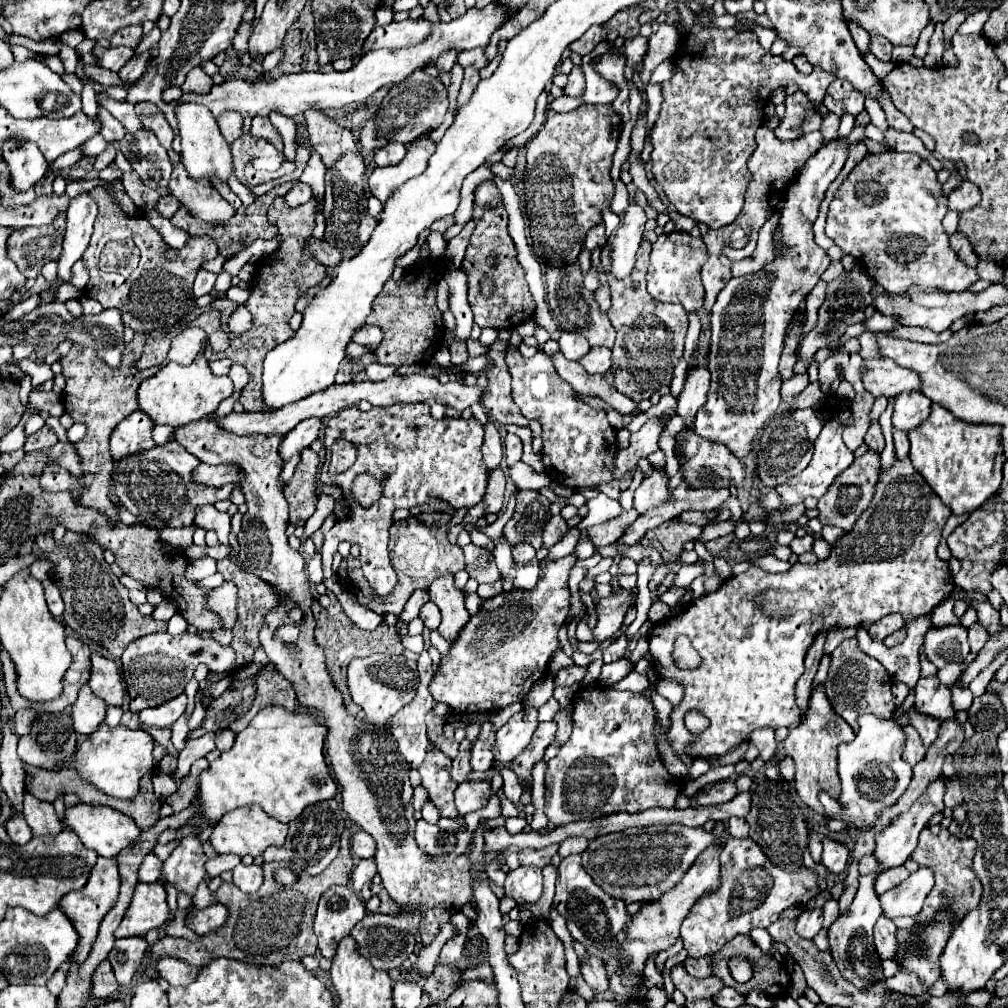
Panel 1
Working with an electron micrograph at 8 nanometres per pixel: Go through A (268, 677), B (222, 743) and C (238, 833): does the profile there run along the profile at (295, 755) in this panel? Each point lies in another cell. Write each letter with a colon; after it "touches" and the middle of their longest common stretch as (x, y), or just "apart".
A: touches (263, 708)
B: touches (232, 745)
C: touches (252, 806)

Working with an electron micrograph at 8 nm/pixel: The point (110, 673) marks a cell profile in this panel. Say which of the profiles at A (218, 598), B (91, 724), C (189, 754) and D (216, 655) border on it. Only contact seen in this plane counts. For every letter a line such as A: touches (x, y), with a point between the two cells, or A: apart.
A: apart
B: touches (95, 694)
C: apart
D: touches (123, 680)

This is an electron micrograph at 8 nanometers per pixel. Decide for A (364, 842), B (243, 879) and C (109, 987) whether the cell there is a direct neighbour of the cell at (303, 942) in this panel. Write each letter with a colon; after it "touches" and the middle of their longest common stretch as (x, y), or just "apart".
A: touches (351, 847)
B: touches (256, 889)
C: apart

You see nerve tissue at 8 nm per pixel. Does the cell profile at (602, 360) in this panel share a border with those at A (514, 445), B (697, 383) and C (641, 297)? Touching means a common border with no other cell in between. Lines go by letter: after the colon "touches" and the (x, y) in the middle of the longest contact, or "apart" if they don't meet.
A: apart
B: apart
C: touches (611, 358)

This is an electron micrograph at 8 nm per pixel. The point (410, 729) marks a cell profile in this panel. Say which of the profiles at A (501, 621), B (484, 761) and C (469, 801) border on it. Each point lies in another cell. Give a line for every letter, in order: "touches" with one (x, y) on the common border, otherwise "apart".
A: touches (429, 684)
B: apart
C: apart

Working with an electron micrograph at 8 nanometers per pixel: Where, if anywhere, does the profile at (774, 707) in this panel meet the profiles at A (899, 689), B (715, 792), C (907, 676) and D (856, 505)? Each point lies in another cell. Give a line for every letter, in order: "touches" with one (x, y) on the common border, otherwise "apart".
A: apart
B: apart
C: touches (918, 617)
D: touches (869, 504)

